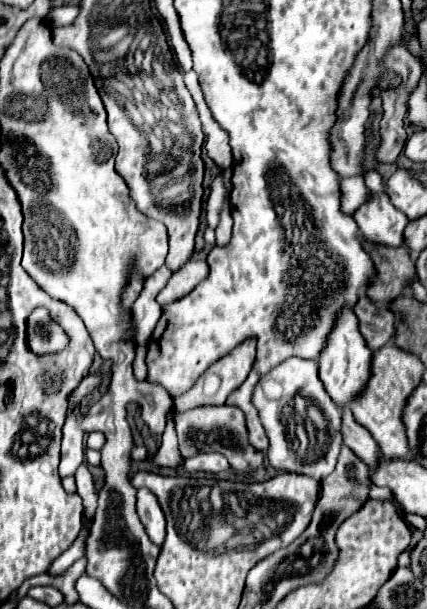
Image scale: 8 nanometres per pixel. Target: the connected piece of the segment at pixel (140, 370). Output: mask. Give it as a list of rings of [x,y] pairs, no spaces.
[[[141,346],[141,356],[139,356],[139,348],[137,348],[137,356],[135,356],[135,362],[133,362],[133,370],[135,370],[135,378],[137,380],[145,380],[147,378],[145,356],[147,356],[147,346]]]

